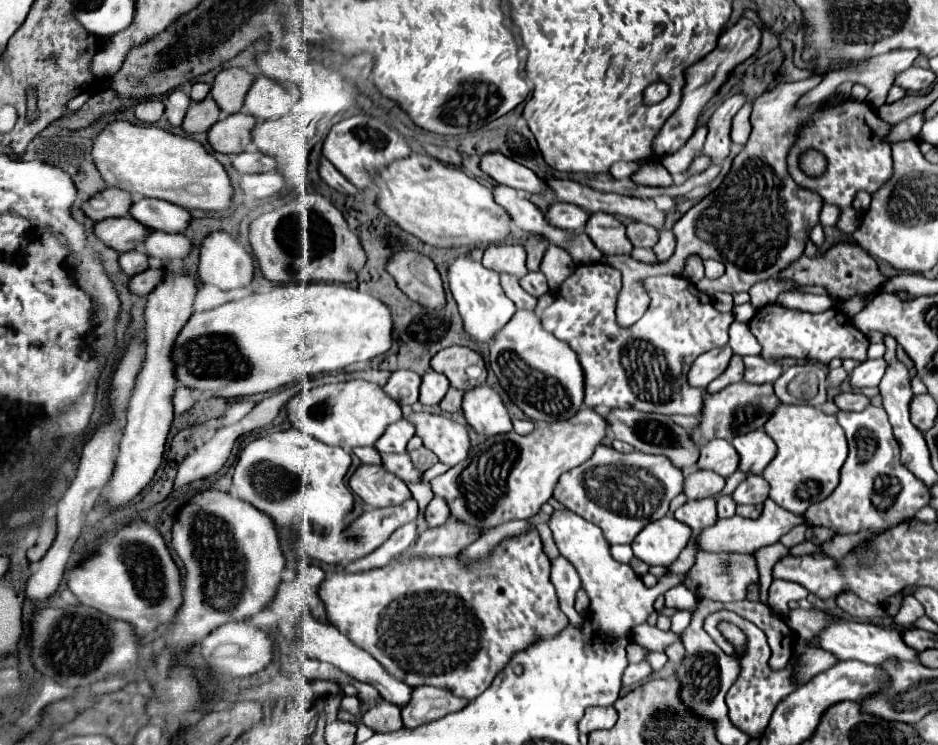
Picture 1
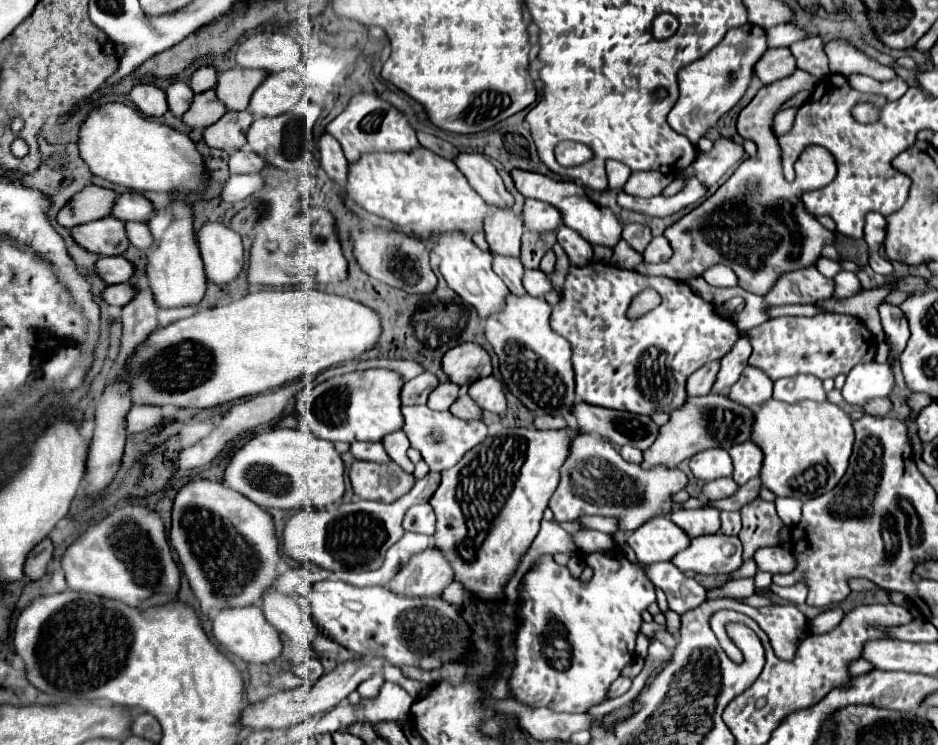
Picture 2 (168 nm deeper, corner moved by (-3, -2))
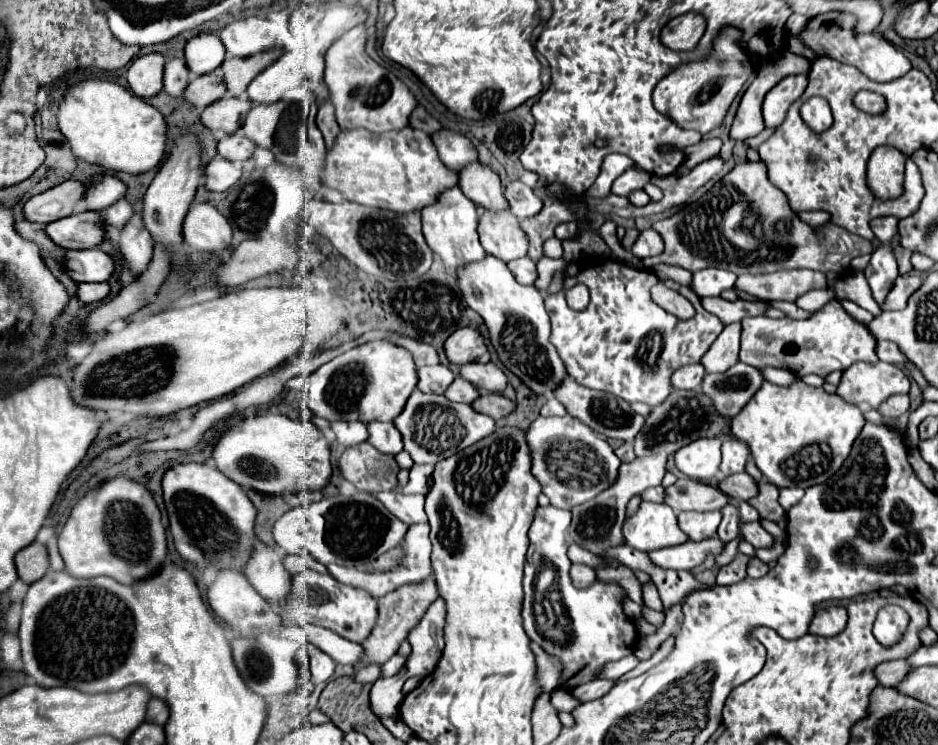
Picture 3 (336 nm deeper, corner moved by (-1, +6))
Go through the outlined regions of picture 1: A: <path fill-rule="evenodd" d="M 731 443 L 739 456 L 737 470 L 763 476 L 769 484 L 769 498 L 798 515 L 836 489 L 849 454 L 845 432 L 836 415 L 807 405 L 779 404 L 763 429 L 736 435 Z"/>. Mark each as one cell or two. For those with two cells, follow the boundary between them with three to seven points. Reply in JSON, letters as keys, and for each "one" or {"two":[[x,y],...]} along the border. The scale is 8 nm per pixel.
{"A":{"two":[[763,428],[773,442],[775,453],[761,474]]}}

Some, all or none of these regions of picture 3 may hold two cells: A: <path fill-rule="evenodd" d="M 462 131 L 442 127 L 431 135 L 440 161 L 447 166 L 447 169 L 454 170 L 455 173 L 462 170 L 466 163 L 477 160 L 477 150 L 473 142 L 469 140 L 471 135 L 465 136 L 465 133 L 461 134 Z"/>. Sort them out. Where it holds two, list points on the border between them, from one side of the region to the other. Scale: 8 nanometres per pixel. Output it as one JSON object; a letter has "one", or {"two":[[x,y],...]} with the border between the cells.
{"A":"one"}

